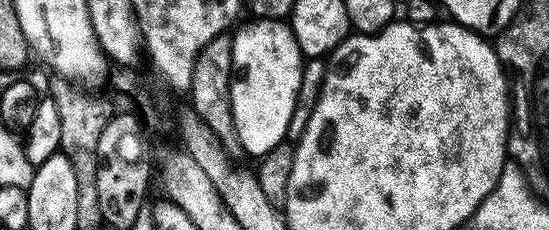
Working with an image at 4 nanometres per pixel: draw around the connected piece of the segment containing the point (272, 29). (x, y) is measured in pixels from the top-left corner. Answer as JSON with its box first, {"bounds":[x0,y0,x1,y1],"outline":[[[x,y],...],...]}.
{"bounds":[228,17,306,157],"outline":[[[256,17],[253,20],[232,35],[235,74],[228,85],[228,100],[232,106],[231,130],[236,131],[241,149],[259,157],[285,142],[306,59],[298,49],[291,26],[283,18]]]}

